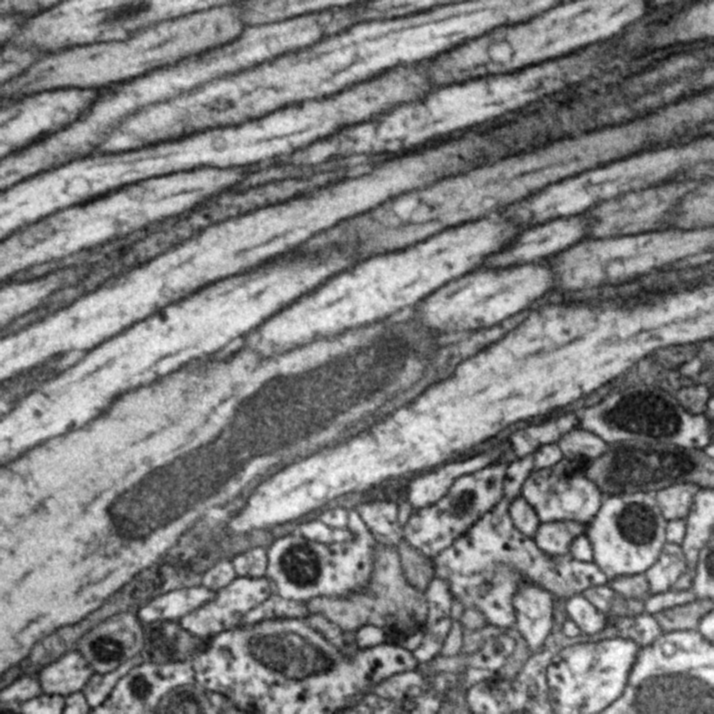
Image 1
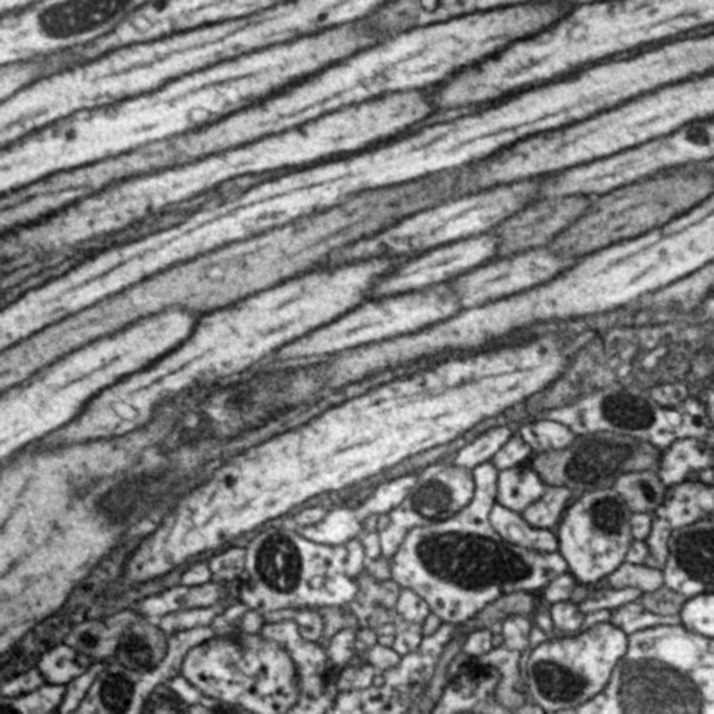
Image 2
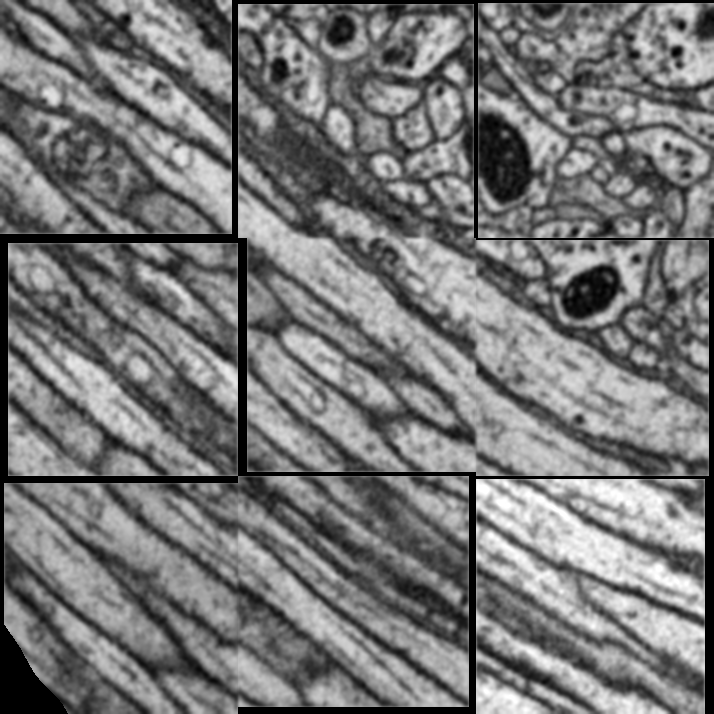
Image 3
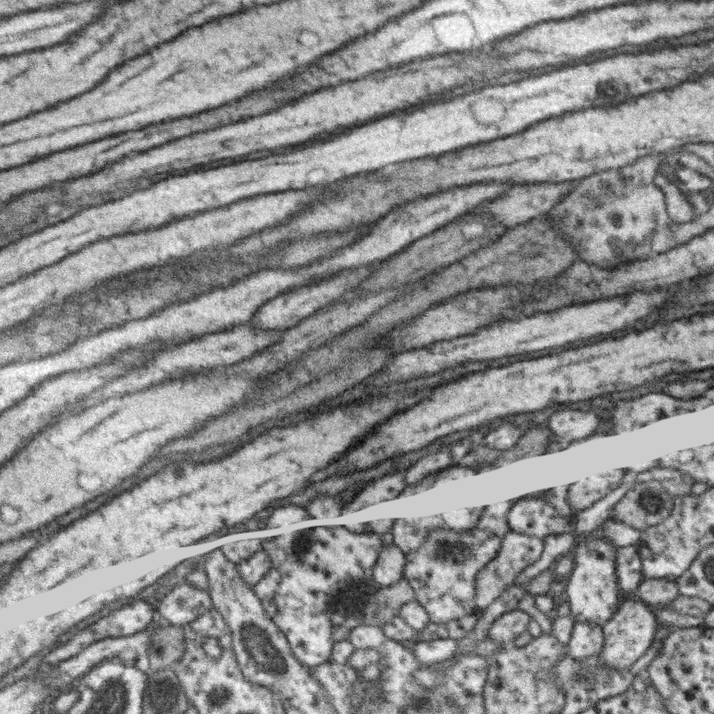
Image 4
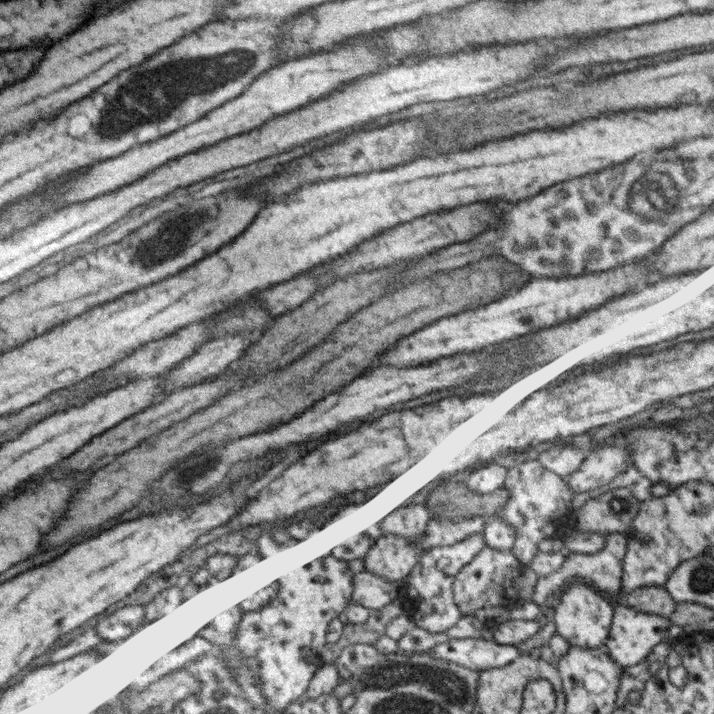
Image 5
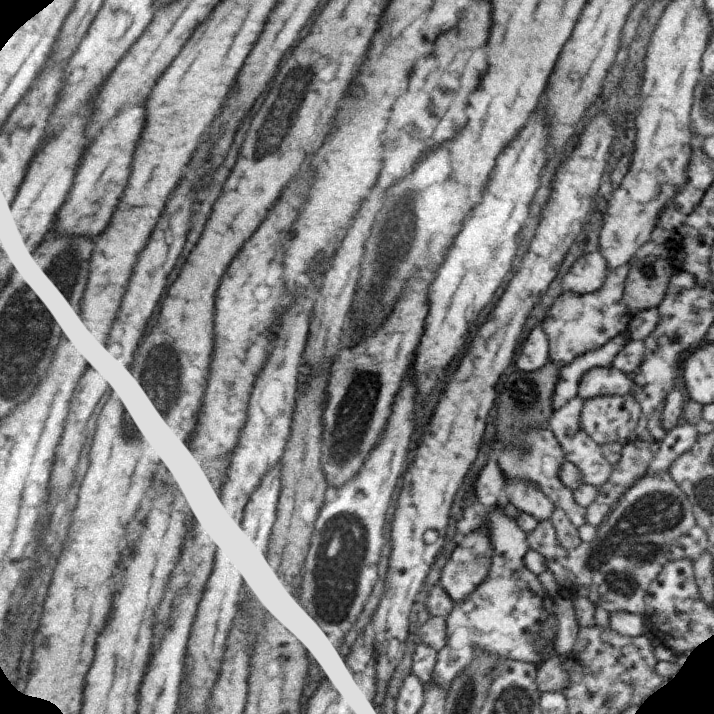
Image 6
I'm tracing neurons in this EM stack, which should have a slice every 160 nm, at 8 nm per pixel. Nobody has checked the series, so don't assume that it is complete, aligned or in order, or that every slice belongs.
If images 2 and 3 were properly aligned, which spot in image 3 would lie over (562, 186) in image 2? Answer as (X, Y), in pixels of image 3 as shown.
(131, 256)

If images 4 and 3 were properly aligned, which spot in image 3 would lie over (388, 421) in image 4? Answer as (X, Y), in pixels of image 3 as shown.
(453, 273)

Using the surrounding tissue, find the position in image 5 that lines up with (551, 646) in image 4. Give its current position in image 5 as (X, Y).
(544, 655)

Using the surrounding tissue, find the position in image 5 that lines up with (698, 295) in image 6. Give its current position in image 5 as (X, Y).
(627, 563)

